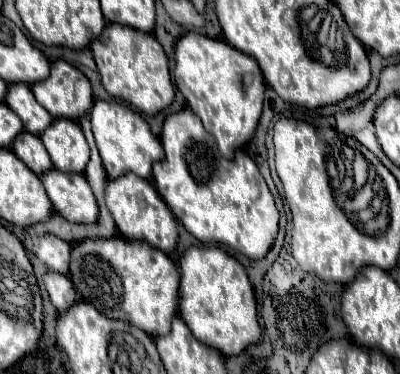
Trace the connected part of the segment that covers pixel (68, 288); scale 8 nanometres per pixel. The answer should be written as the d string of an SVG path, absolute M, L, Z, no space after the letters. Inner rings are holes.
M49 271L49 273L45 273L43 283L45 283L45 289L47 289L49 297L51 297L51 303L55 305L55 309L59 313L67 311L77 301L75 285L71 283L71 279L67 275Z

